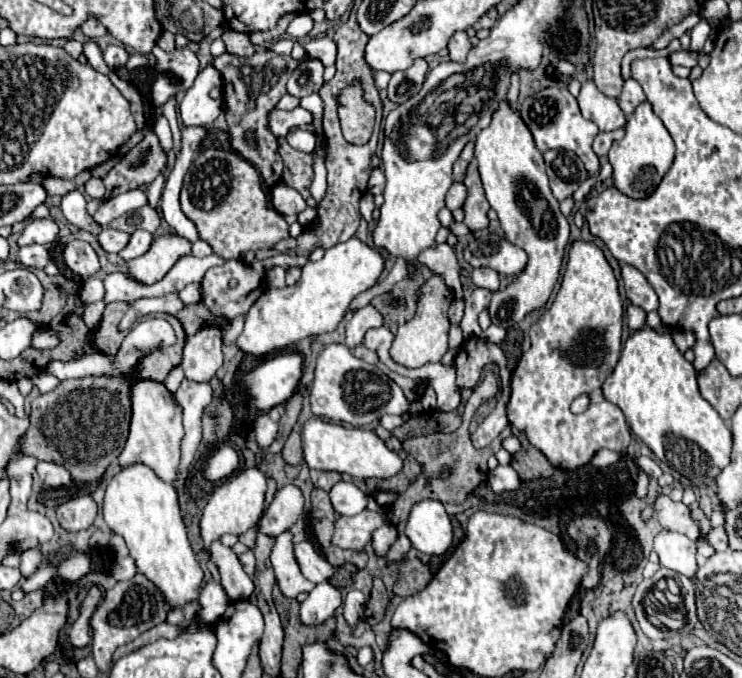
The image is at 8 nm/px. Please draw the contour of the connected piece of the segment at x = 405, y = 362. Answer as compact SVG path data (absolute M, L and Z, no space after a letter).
M432 276L424 282L424 286L420 288L418 302L416 302L414 318L408 320L406 324L402 324L394 336L394 342L390 348L390 358L396 364L402 364L406 368L420 368L428 362L442 360L442 356L448 350L448 328L450 328L446 310L452 300L454 300L454 296L440 276Z

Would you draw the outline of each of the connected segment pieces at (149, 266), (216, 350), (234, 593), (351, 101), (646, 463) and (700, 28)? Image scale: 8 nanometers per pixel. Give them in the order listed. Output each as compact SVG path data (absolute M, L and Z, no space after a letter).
M162 234L154 240L150 250L128 262L128 272L144 284L154 284L176 264L178 258L190 252L190 242L178 234Z
M206 326L194 336L188 336L180 366L188 380L210 382L222 366L220 328Z
M212 544L210 546L210 560L214 562L214 566L220 572L220 584L224 588L224 592L228 594L230 602L248 600L254 590L254 582L242 570L238 556L228 546Z
M358 84L352 88L344 88L340 96L340 122L344 138L352 144L366 144L372 136L374 128L374 108L362 100L362 92L358 92Z
M640 456L640 458L638 458L638 466L640 466L650 478L658 478L658 476L662 476L660 466L658 466L652 458L648 458L648 456Z
M702 18L696 26L694 26L694 30L692 30L692 50L698 50L698 48L702 48L704 46L704 42L706 42L706 38L708 38L708 34L710 34L710 24L708 24L708 20L706 18Z

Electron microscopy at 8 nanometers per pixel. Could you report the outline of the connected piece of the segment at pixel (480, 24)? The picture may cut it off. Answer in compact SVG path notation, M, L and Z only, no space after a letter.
M492 8L492 10L488 10L488 12L474 24L474 30L480 30L480 28L492 28L492 26L496 24L496 20L498 20L498 14L496 14L496 10Z

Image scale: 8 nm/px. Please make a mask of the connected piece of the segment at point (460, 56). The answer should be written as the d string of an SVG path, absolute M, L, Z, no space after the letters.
M456 32L452 38L450 38L450 44L448 44L448 50L450 50L450 60L454 62L462 62L466 60L466 54L470 52L472 44L470 44L470 38L466 32Z

